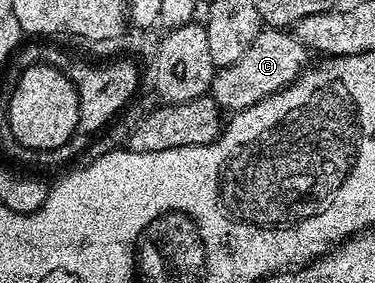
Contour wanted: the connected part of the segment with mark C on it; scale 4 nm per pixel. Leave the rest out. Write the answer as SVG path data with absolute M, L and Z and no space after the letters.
M263 29L235 65L227 65L214 74L208 94L213 96L222 112L242 111L291 85L305 70L309 58L310 52L288 30Z

